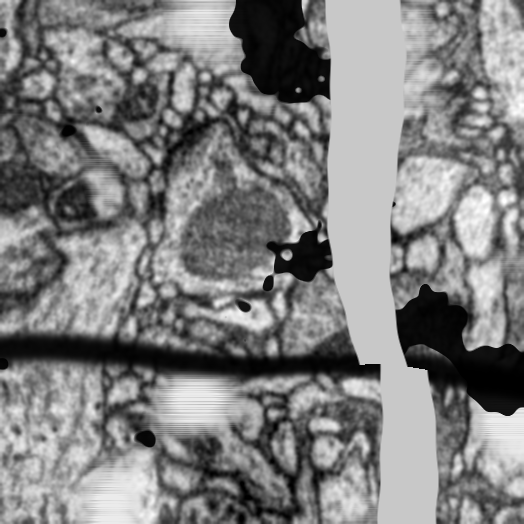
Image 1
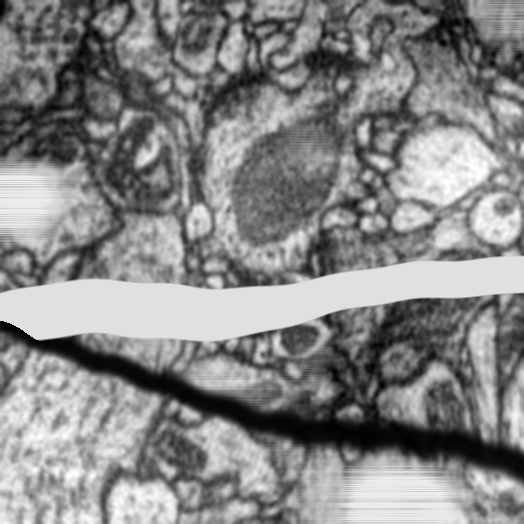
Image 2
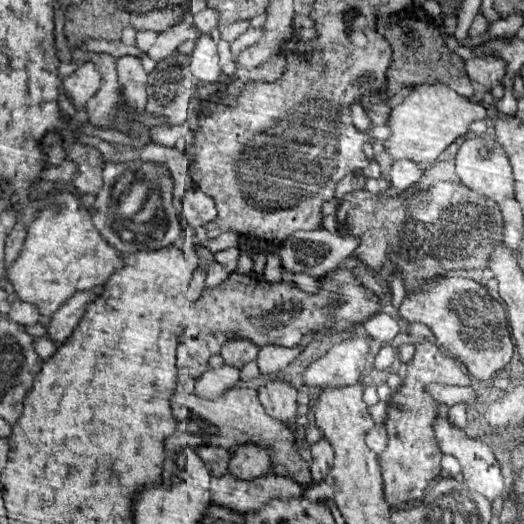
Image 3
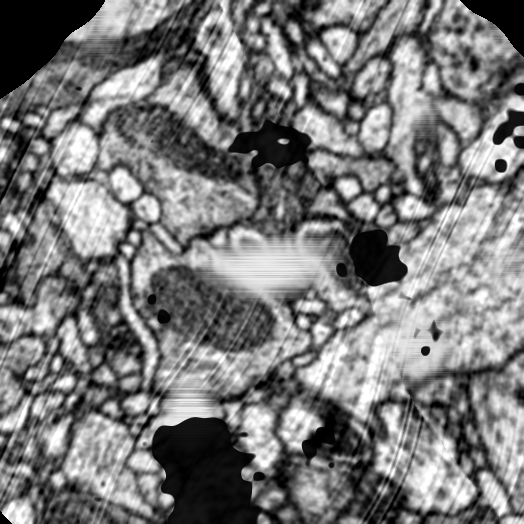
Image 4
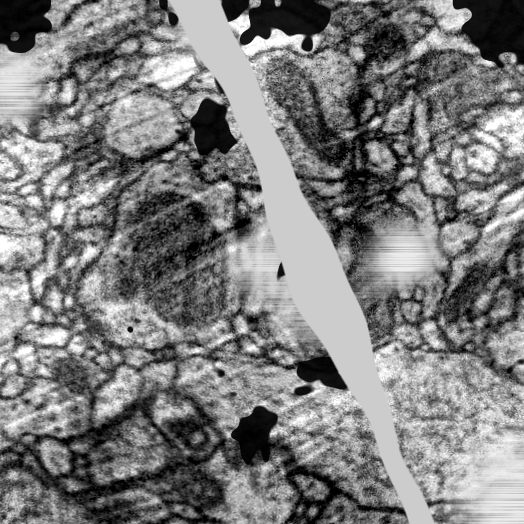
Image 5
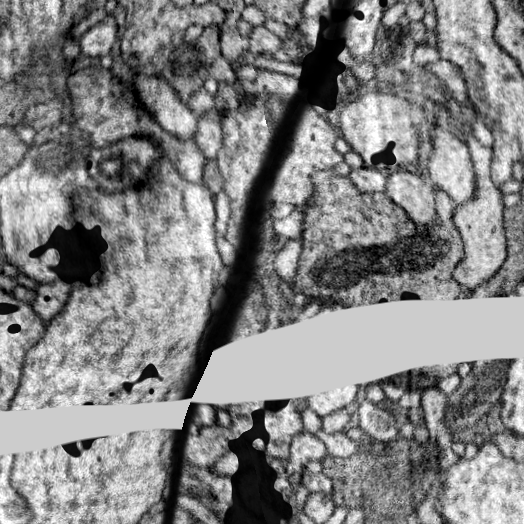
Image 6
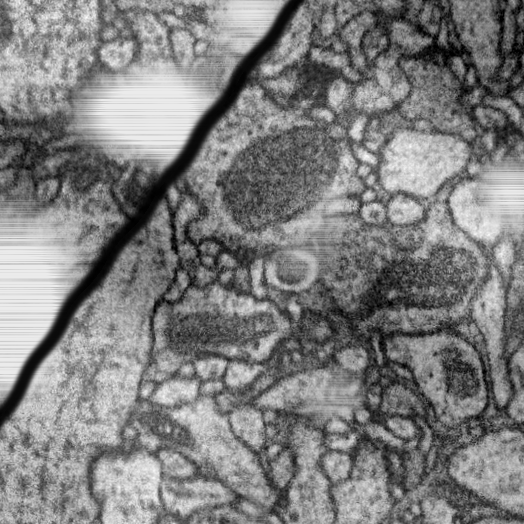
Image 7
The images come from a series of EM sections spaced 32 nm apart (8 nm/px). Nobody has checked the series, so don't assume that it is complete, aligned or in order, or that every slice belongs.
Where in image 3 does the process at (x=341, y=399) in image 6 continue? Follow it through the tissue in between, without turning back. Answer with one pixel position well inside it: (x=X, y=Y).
(x=382, y=327)

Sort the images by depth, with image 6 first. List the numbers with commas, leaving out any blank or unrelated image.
6, 5, 1, 4, 7, 2, 3

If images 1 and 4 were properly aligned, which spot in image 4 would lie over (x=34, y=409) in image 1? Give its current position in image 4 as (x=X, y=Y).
(x=496, y=246)

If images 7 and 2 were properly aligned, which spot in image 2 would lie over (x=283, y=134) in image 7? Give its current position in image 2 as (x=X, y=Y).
(x=287, y=131)

